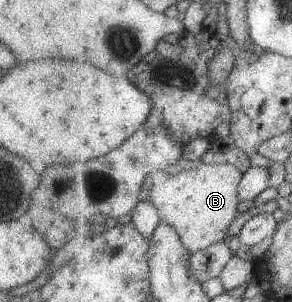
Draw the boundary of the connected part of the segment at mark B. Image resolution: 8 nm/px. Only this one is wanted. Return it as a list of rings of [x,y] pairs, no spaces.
[[[204,164],[167,176],[162,184],[148,185],[145,195],[158,209],[161,222],[174,227],[192,253],[229,239],[228,229],[238,217],[239,186],[243,173],[231,164]]]

